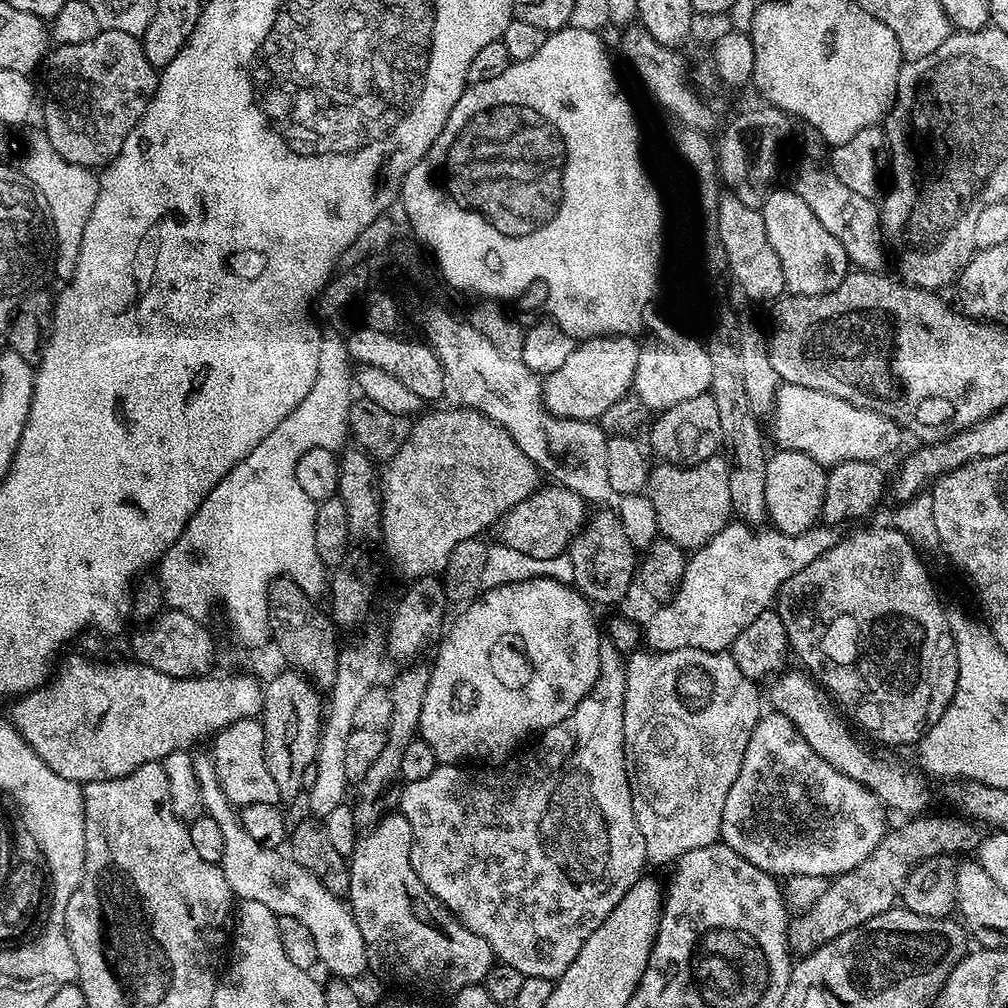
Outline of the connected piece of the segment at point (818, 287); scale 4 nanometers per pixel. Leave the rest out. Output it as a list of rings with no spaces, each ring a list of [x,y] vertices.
[[[791,187],[775,188],[762,203],[762,213],[766,238],[782,266],[785,289],[794,296],[821,296],[834,290],[850,271],[848,251],[814,218],[814,212]]]

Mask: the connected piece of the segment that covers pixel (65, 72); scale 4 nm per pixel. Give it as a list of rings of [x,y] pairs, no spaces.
[[[102,30],[90,42],[62,44],[53,47],[46,56],[44,84],[48,93],[44,96],[44,132],[43,135],[52,143],[54,150],[83,168],[103,169],[112,163],[126,142],[126,134],[138,126],[146,106],[156,92],[158,69],[146,58],[144,45],[137,37],[122,30]]]

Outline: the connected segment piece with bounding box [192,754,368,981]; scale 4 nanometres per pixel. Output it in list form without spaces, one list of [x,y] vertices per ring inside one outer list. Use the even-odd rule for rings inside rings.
[[[193,755],[194,775],[198,777],[198,790],[202,794],[202,809],[222,830],[222,858],[219,866],[226,882],[230,882],[233,897],[250,902],[262,902],[270,906],[277,916],[298,918],[314,938],[318,946],[318,961],[332,971],[333,977],[352,981],[363,977],[368,968],[366,946],[362,942],[362,930],[354,918],[351,907],[337,893],[313,876],[307,868],[298,866],[291,855],[274,848],[265,848],[254,842],[250,834],[244,832],[237,805],[231,804],[218,782],[211,755]],[[341,900],[341,901],[340,901]]]

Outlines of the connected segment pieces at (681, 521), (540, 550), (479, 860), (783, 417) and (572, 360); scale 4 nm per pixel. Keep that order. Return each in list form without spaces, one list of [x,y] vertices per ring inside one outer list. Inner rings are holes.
[[[717,454],[706,458],[706,462],[681,466],[660,462],[649,471],[646,495],[654,506],[656,527],[663,539],[674,543],[683,550],[700,548],[714,534],[718,534],[733,519],[730,502],[729,461]]]
[[[551,487],[537,488],[522,502],[515,504],[505,516],[500,517],[499,543],[510,546],[510,550],[519,550],[521,554],[530,554],[530,558],[539,560],[554,560],[567,553],[564,551],[567,550],[568,543],[577,539],[578,533],[586,523],[586,500],[569,488]]]
[[[607,638],[600,641],[600,673],[596,685],[591,692],[574,706],[574,710],[562,722],[545,728],[539,733],[536,745],[529,752],[513,755],[507,762],[495,766],[480,766],[477,772],[471,772],[471,767],[460,764],[440,764],[426,778],[418,778],[418,782],[407,782],[399,789],[399,811],[410,822],[412,831],[412,869],[422,878],[426,890],[438,898],[466,925],[474,934],[486,938],[492,947],[493,957],[501,964],[514,966],[527,978],[537,976],[545,982],[555,982],[578,958],[586,938],[602,926],[602,922],[618,906],[620,899],[630,890],[634,881],[640,879],[645,871],[644,864],[648,860],[646,842],[638,830],[638,822],[634,822],[632,809],[632,791],[628,785],[628,771],[624,761],[624,694],[626,692],[626,674],[624,673],[625,657]]]
[[[781,383],[780,387],[776,390],[776,403],[770,419],[772,419],[772,436],[774,439],[776,439],[775,447],[777,449],[787,450],[790,452],[806,452],[810,458],[814,458],[814,462],[818,462],[819,464],[823,464],[825,466],[841,464],[844,460],[870,460],[873,462],[883,461],[883,456],[890,455],[891,452],[899,446],[900,436],[902,437],[902,429],[900,425],[895,424],[895,422],[888,416],[878,414],[869,408],[859,408],[858,406],[854,406],[850,402],[846,402],[834,394],[826,394],[825,392],[819,392],[818,390],[810,390],[804,386],[794,386],[793,384],[786,383]]]
[[[617,334],[614,336],[593,336],[584,338],[573,347],[570,358],[558,366],[558,370],[547,373],[543,377],[542,387],[544,390],[544,405],[553,416],[562,420],[590,420],[599,421],[603,412],[610,410],[618,398],[629,395],[632,392],[634,382],[634,370],[638,370],[638,356],[641,345],[635,344],[633,337],[628,334]]]

